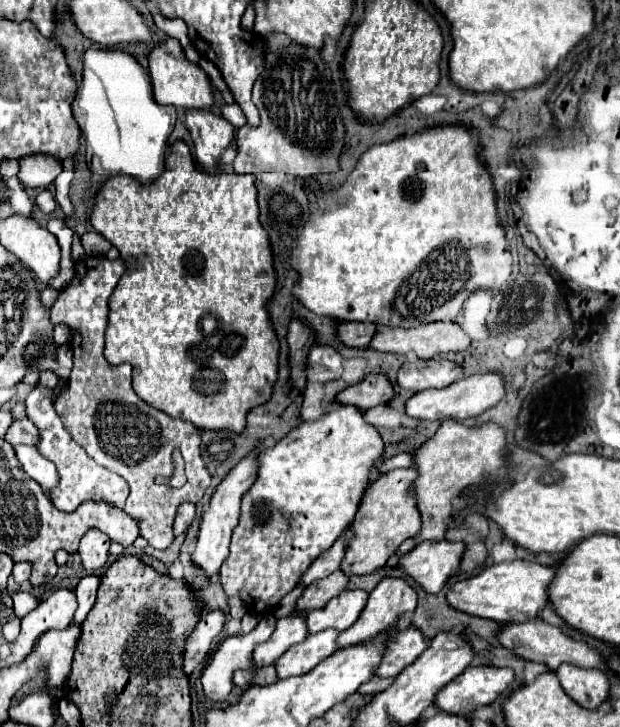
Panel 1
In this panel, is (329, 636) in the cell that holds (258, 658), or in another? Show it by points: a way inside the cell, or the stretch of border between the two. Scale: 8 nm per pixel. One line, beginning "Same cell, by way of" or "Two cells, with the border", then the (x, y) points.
Two cells, with the border (274, 665), (279, 656), (282, 656), (289, 648), (291, 648), (291, 646), (303, 642), (303, 640), (307, 638), (308, 634)

